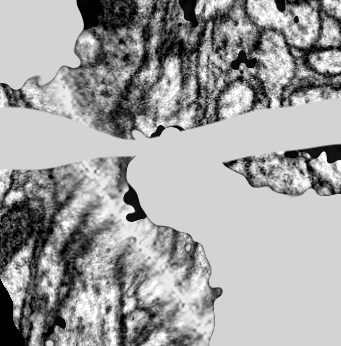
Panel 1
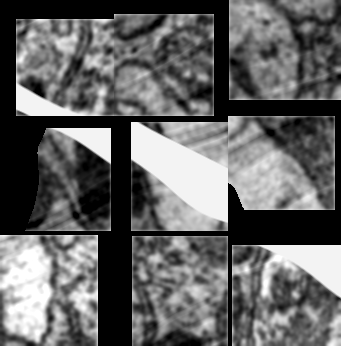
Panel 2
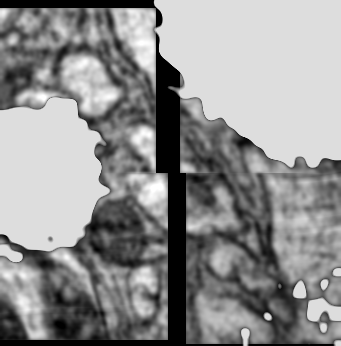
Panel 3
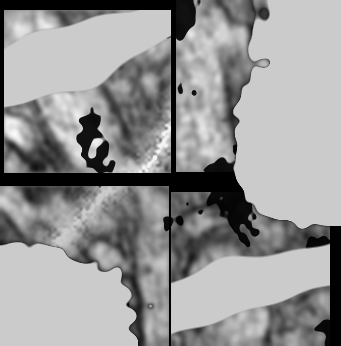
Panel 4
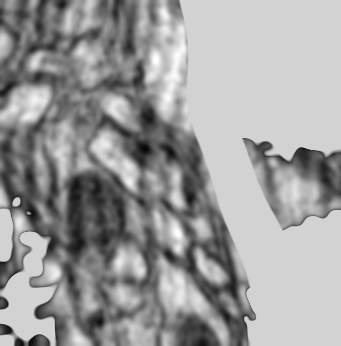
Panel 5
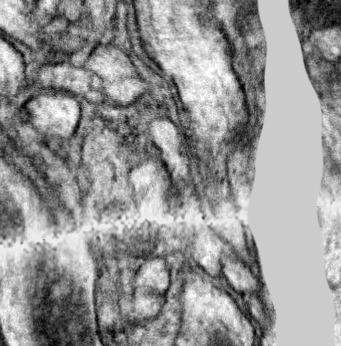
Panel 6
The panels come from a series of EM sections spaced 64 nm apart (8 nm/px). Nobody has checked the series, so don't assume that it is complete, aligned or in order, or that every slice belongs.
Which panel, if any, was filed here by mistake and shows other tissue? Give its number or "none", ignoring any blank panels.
2

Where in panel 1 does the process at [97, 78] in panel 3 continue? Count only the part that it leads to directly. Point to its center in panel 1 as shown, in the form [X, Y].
[273, 62]

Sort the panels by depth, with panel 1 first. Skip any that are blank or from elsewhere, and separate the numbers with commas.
1, 4, 5, 6, 3

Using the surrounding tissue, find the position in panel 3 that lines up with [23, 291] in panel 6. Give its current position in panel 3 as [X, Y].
[37, 297]

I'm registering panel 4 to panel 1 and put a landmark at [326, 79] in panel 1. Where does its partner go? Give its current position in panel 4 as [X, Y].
[204, 242]

